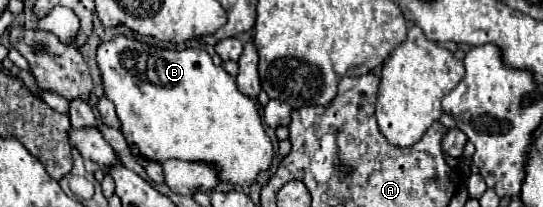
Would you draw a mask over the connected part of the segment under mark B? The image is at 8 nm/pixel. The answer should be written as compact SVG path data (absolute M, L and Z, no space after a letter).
M116 37L114 41L102 43L98 47L96 61L102 73L104 95L116 105L122 135L126 137L128 145L138 147L142 157L148 161L182 159L212 163L222 183L238 187L254 185L258 173L270 169L274 147L262 127L256 101L240 93L236 79L224 67L216 67L204 49L160 49L148 47L128 37Z

